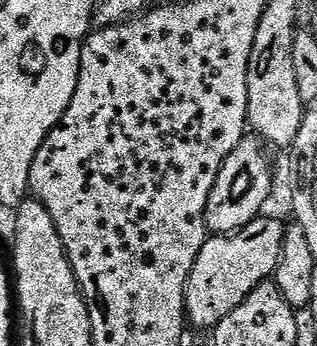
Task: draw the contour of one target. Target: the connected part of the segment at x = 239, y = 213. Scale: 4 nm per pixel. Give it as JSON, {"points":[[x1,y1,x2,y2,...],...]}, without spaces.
{"points":[[245,139,229,155,229,159,225,159,205,207,208,234,238,233,266,210,263,208,271,197,271,161,267,158,266,151,268,152,258,140]]}

